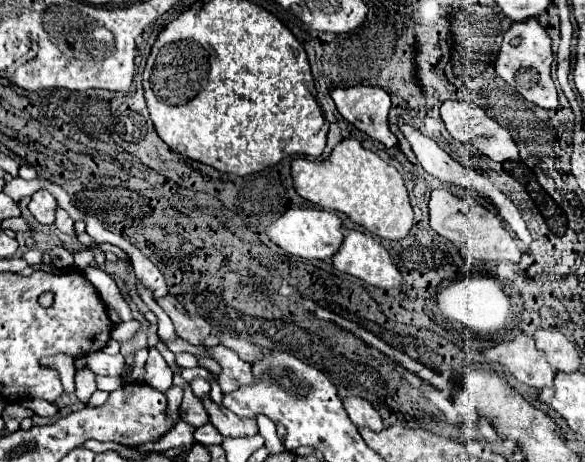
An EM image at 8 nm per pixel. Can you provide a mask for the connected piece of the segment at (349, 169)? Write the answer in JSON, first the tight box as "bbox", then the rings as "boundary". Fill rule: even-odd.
{"bbox":[292,139,414,239],"boundary":[[[342,139],[326,159],[294,159],[292,179],[302,199],[322,209],[348,215],[372,235],[402,239],[414,225],[402,175],[376,153],[364,149],[356,139]]]}

